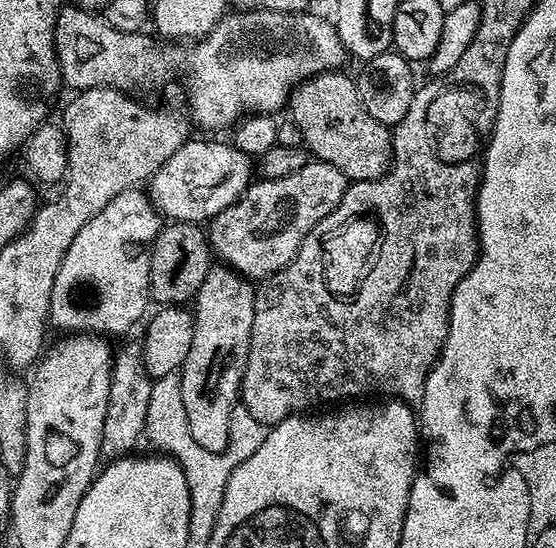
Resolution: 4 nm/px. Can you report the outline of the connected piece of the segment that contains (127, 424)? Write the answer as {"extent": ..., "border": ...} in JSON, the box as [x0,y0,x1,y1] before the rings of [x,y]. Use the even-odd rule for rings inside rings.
{"extent":[100,343,154,462],"border":[[[139,343],[128,344],[115,353],[112,362],[112,381],[110,398],[106,402],[106,422],[102,422],[102,442],[100,454],[105,461],[111,462],[127,456],[144,436],[146,410],[150,406],[150,390],[154,383],[144,365],[144,349]]]}

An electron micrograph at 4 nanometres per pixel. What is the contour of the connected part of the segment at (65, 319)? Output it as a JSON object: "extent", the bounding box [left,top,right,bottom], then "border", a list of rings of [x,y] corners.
{"extent":[48,187,162,338],"border":[[[134,187],[118,194],[118,198],[110,198],[110,202],[106,202],[106,206],[102,206],[102,210],[98,210],[82,230],[78,230],[74,242],[70,242],[70,250],[66,250],[62,258],[62,266],[58,266],[54,290],[50,290],[48,318],[51,327],[61,328],[59,331],[64,334],[103,334],[113,338],[130,331],[140,319],[143,321],[150,305],[150,258],[142,253],[151,245],[161,227],[162,217],[152,205],[152,197],[147,191]]]}

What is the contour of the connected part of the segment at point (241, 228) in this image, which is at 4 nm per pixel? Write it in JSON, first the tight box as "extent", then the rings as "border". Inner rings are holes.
{"extent":[207,159,349,282],"border":[[[318,159],[286,178],[257,179],[207,225],[215,259],[253,282],[273,276],[296,257],[306,234],[340,205],[349,183],[342,170]]]}

